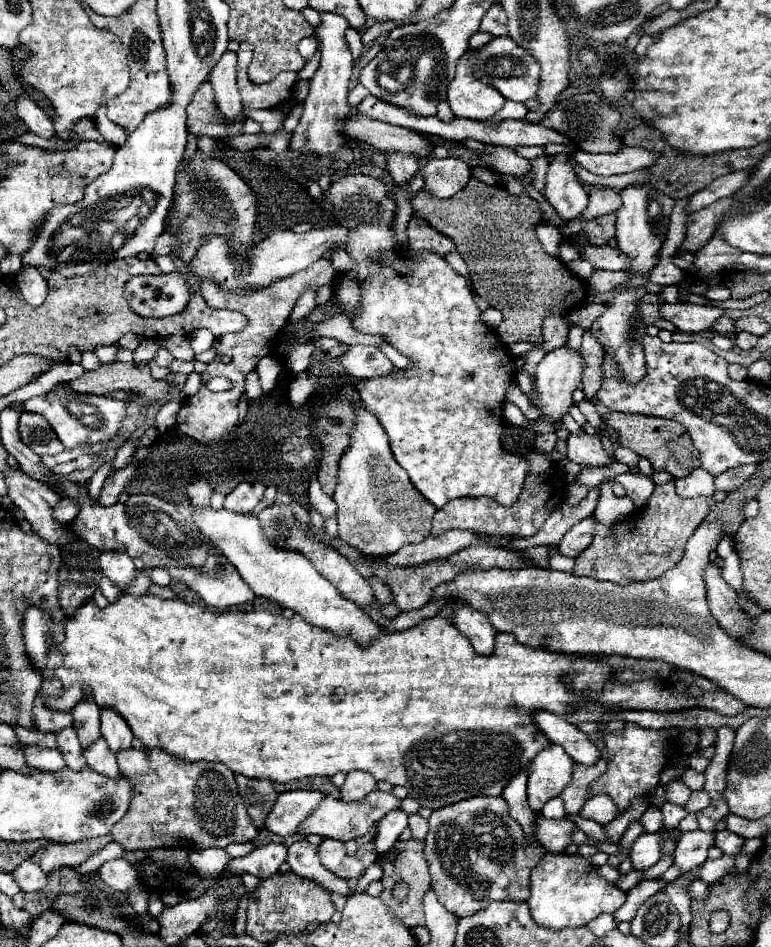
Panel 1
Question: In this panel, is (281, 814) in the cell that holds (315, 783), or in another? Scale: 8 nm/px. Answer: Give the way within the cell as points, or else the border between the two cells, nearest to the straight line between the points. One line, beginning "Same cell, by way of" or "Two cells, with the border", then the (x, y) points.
Two cells, with the border (278, 793), (295, 790), (316, 790), (317, 792), (322, 792), (324, 795)

